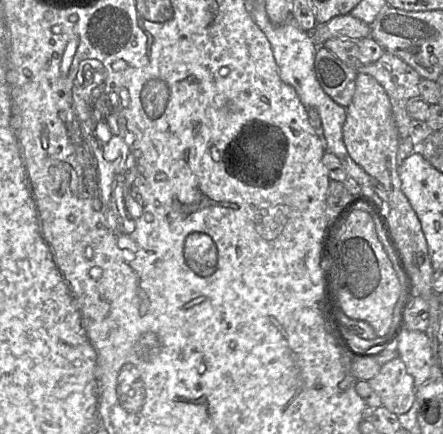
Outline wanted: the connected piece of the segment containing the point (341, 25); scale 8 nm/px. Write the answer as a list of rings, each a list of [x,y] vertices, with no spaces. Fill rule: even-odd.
[[[350,14],[340,15],[332,18],[325,24],[316,24],[310,33],[315,44],[323,44],[332,38],[350,38],[354,41],[370,37],[371,26],[351,16]]]

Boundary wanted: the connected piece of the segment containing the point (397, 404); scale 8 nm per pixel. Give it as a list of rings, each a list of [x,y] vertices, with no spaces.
[[[399,357],[382,365],[379,373],[368,380],[368,383],[380,397],[382,406],[396,415],[408,412],[415,402],[416,389],[414,386],[414,378],[407,372],[404,362]]]

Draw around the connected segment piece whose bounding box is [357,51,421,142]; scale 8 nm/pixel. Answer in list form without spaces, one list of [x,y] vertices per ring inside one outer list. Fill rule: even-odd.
[[[385,51],[374,63],[362,65],[358,73],[375,78],[389,96],[399,142],[410,136],[412,118],[407,112],[409,100],[420,97],[418,72],[398,56]]]

